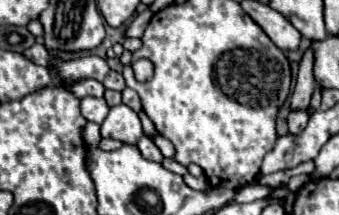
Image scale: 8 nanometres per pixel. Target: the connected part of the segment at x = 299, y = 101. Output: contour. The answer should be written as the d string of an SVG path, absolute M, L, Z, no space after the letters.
M308 49L300 61L298 83L296 83L294 95L290 99L290 109L304 109L306 111L310 107L310 97L312 97L314 87L316 87L316 81L312 75L312 63L314 63L314 57L312 57L312 51Z

